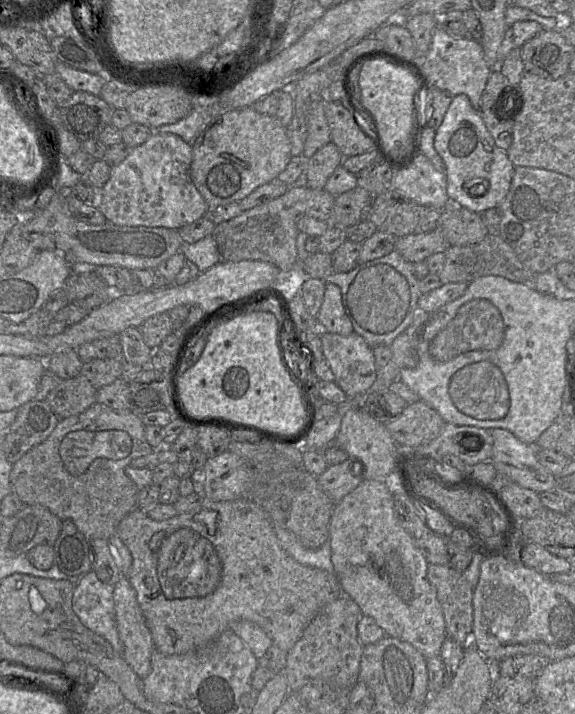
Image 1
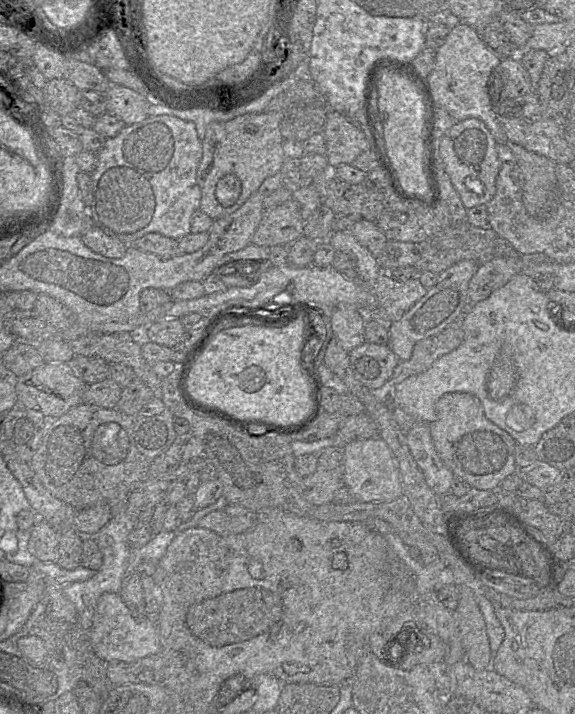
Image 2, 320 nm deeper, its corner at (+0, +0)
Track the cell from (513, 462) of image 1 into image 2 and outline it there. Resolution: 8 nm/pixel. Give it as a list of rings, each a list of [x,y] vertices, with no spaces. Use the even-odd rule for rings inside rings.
[[[453,392],[443,395],[435,405],[436,420],[430,431],[436,451],[455,477],[482,490],[498,490],[499,484],[516,473],[516,440],[505,430],[490,421],[480,400],[469,393]]]

